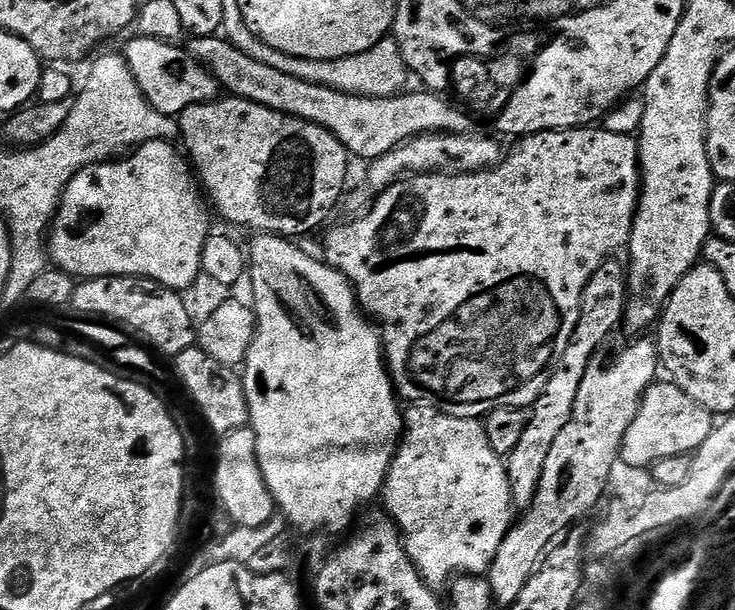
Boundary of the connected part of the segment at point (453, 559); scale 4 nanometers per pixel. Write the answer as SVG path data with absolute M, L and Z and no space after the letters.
M408 404L403 414L404 435L384 483L383 511L396 521L406 550L429 588L440 590L457 576L485 575L494 562L494 554L498 554L498 546L502 546L502 538L506 538L514 523L505 461L494 454L483 419L458 418L425 404Z

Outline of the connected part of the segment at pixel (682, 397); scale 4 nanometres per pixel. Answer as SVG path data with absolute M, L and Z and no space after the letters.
M653 382L646 390L638 406L638 414L634 414L634 422L630 422L630 430L626 430L626 438L620 448L619 459L632 470L647 469L662 458L688 456L696 452L714 427L712 413L698 406L694 398L687 396L676 384L660 383Z

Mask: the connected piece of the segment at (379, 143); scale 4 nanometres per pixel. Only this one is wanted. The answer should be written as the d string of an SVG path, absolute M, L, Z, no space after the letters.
M223 35L194 36L186 44L186 50L204 65L227 93L266 106L294 118L302 118L311 124L322 126L346 146L349 157L356 156L363 162L382 158L399 144L413 140L415 136L426 136L434 132L471 133L472 120L460 108L455 108L443 95L419 90L405 91L394 96L355 96L330 86L311 84L302 78L282 74L275 63L266 64L247 56L236 44L223 40Z

